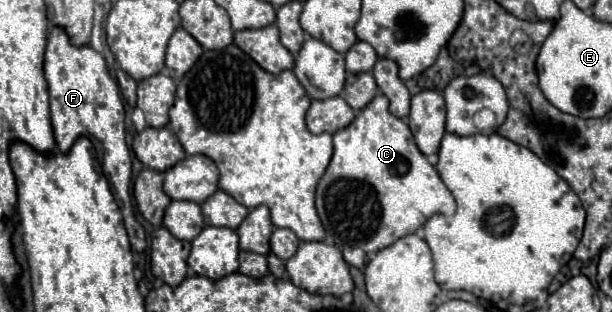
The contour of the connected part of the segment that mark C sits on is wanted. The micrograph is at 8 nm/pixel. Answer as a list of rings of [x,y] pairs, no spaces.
[[[375,95],[375,99],[357,113],[351,125],[339,129],[333,135],[333,145],[335,151],[331,163],[317,185],[317,213],[325,231],[335,237],[337,245],[349,245],[359,247],[365,253],[377,253],[397,239],[415,233],[417,227],[421,227],[431,215],[455,213],[455,199],[451,191],[441,181],[437,169],[417,149],[407,123],[391,115],[385,95]]]

